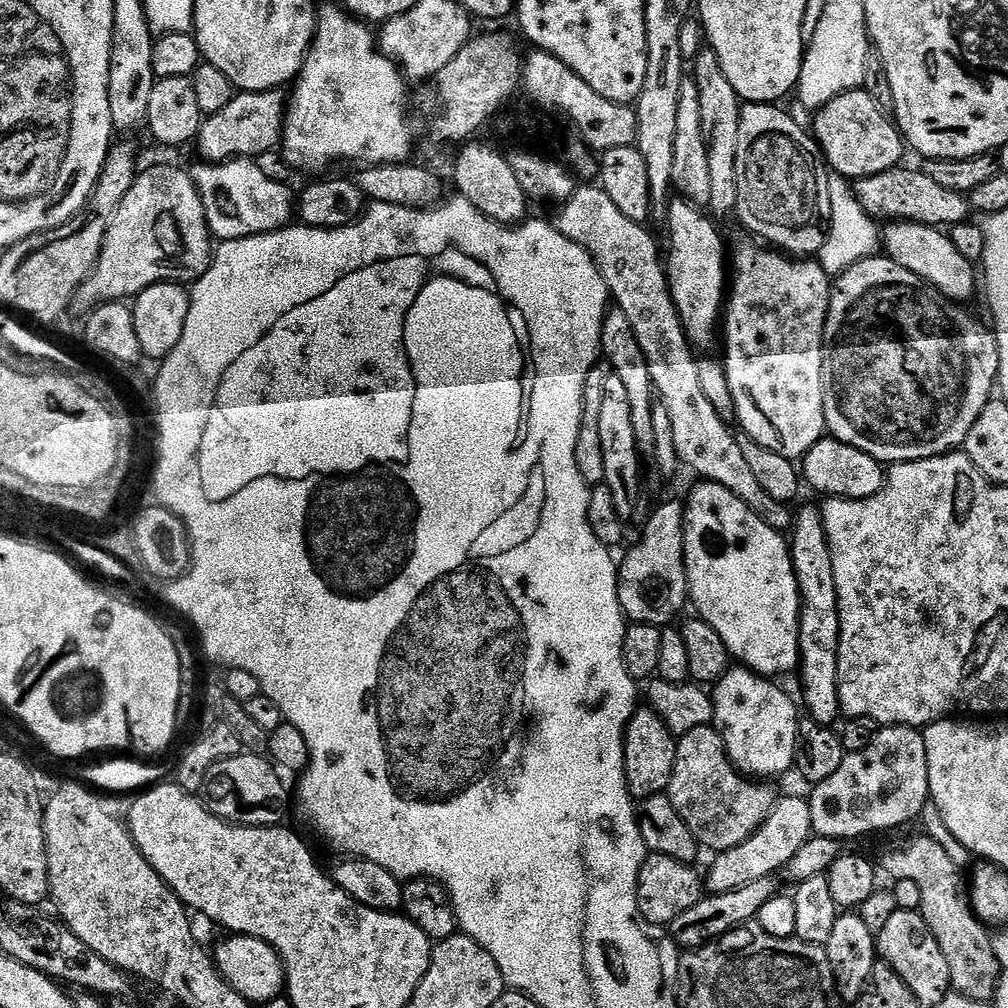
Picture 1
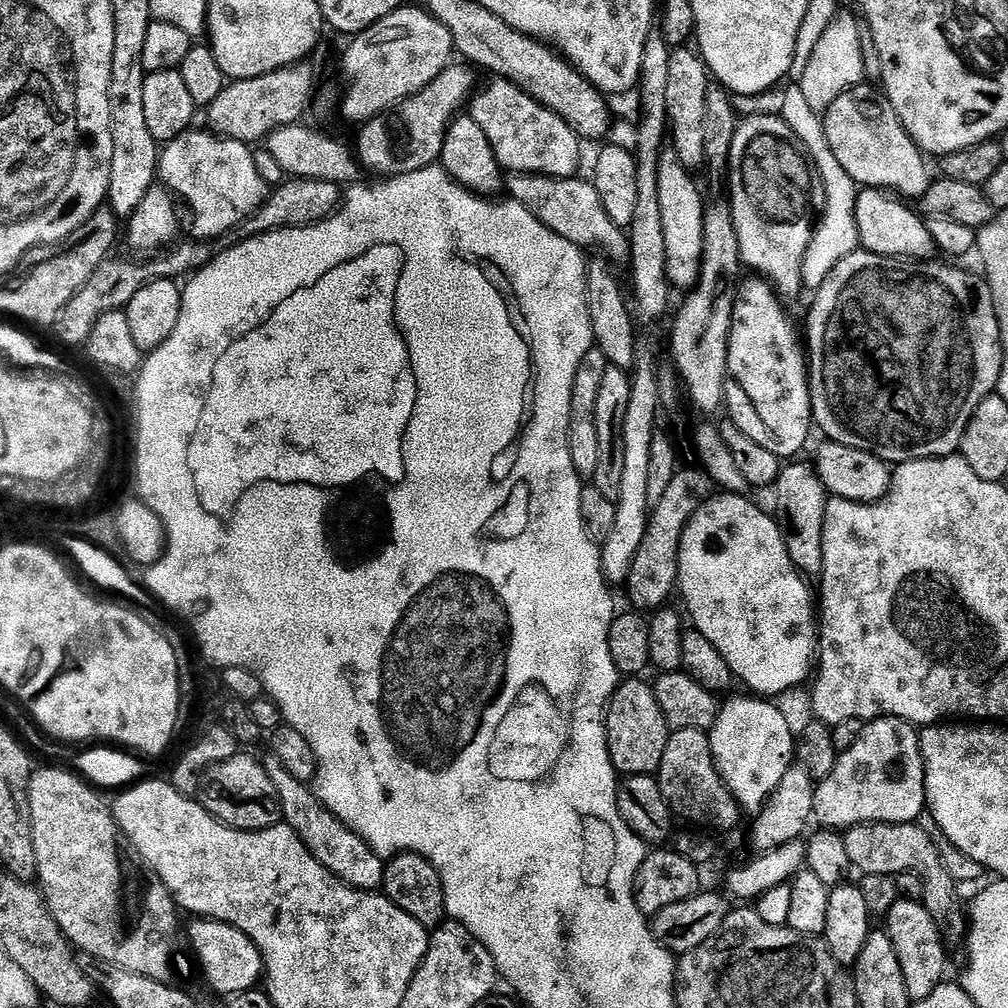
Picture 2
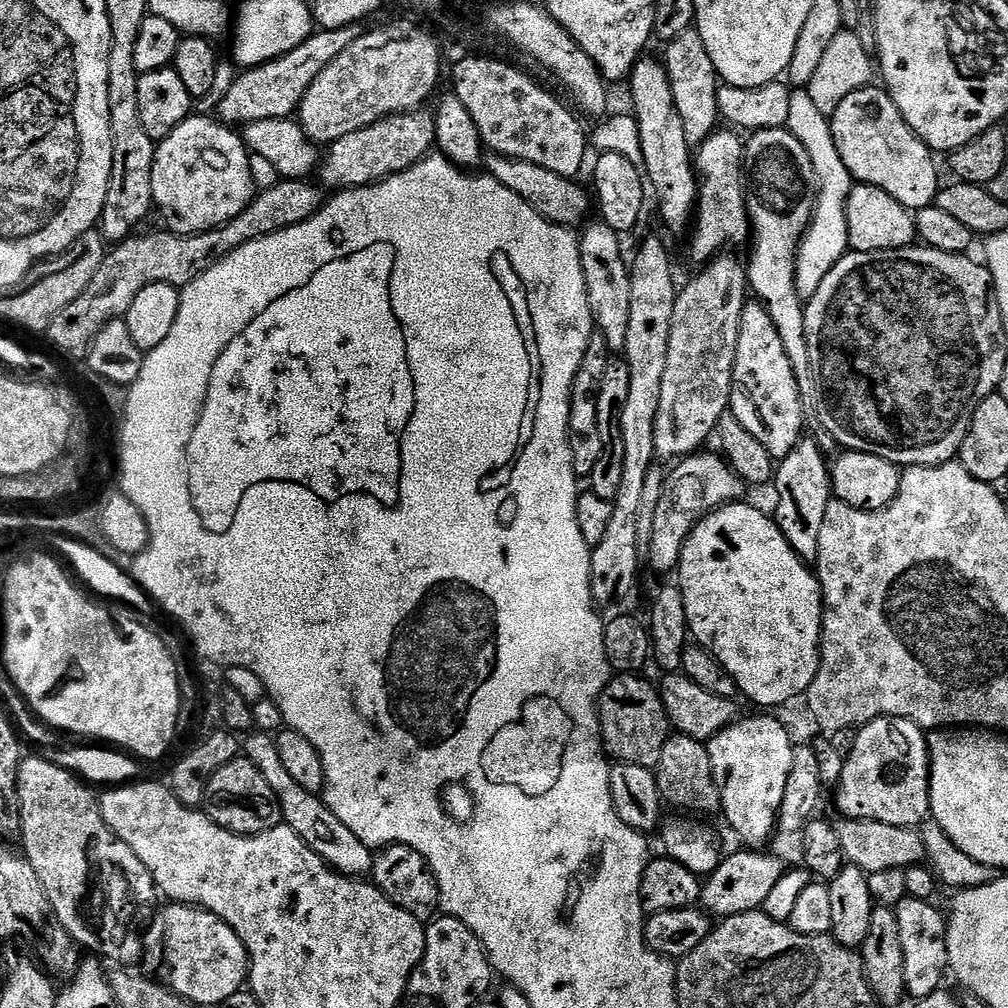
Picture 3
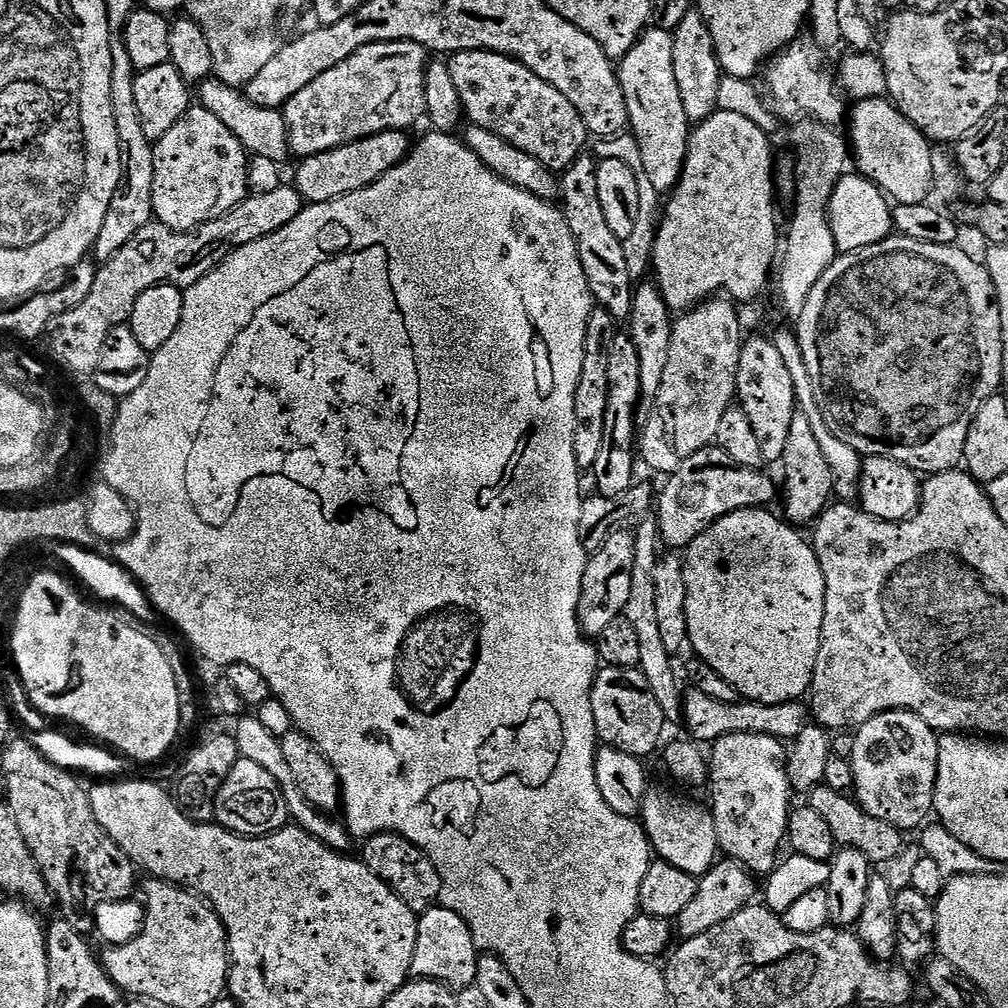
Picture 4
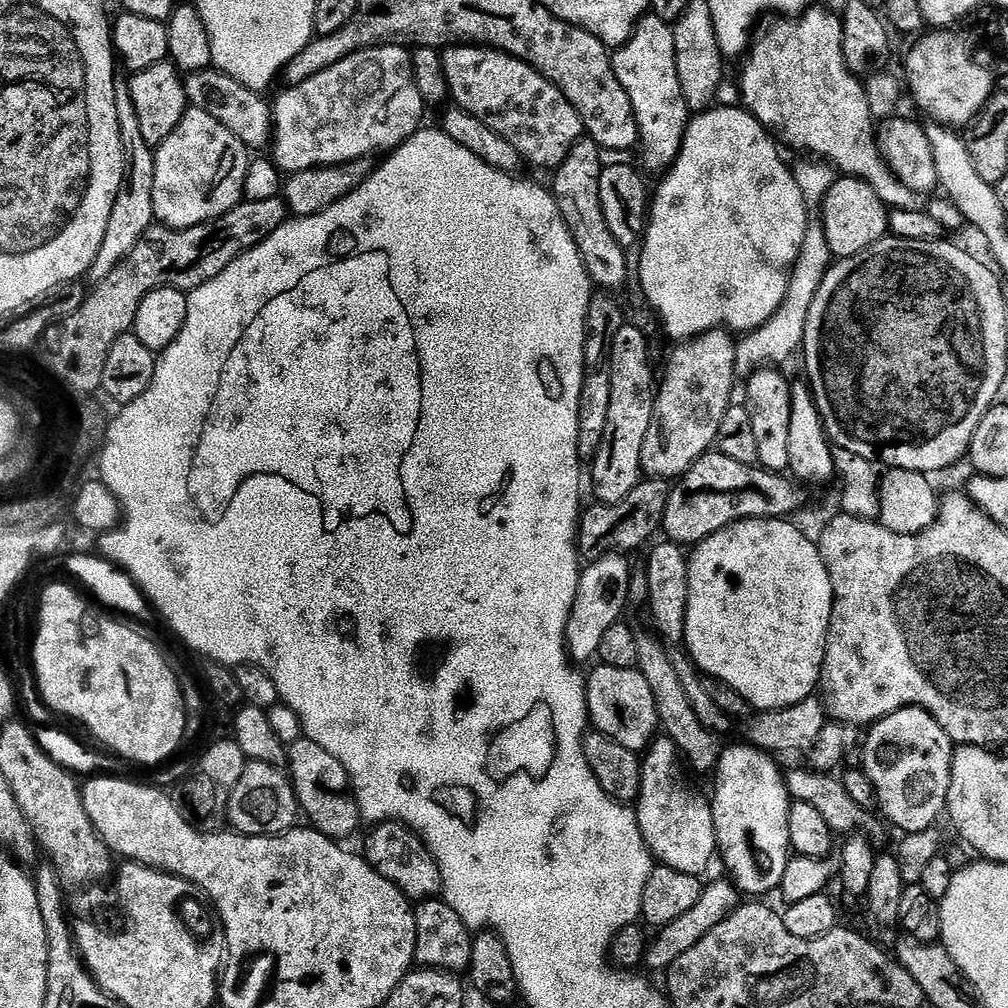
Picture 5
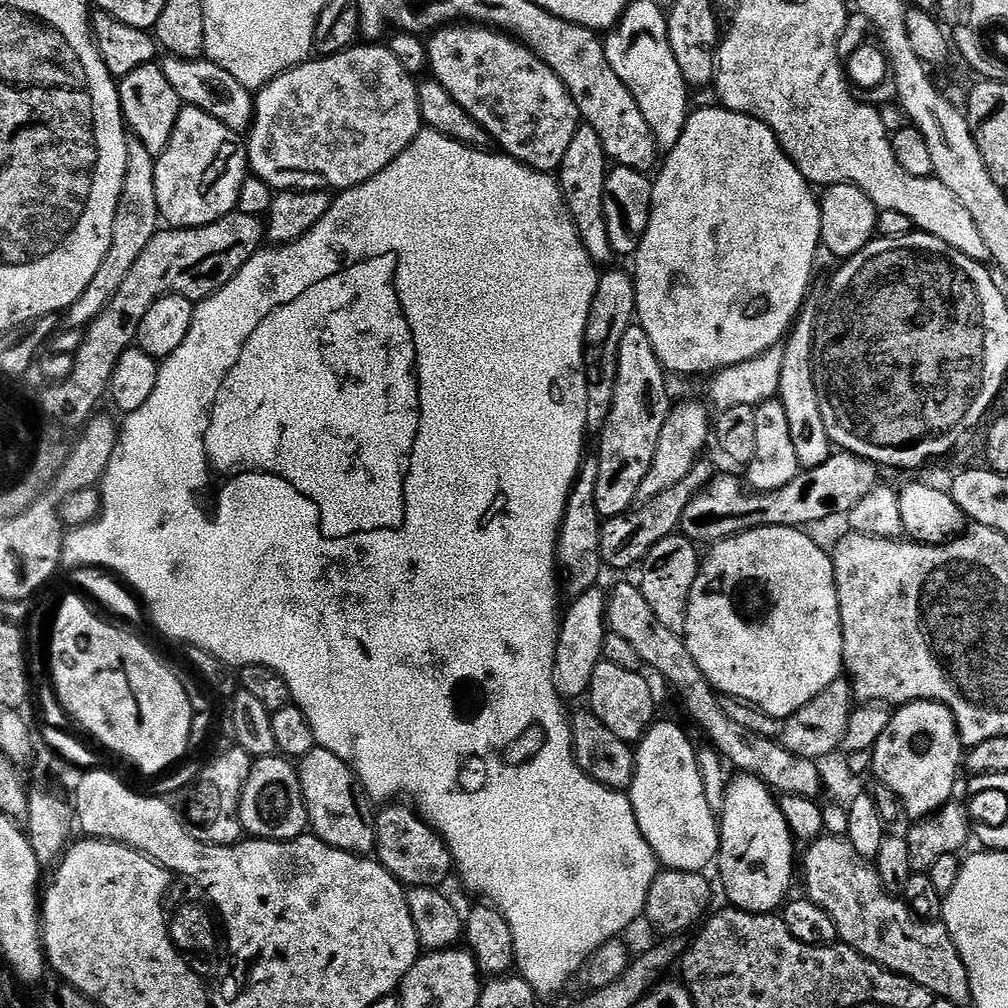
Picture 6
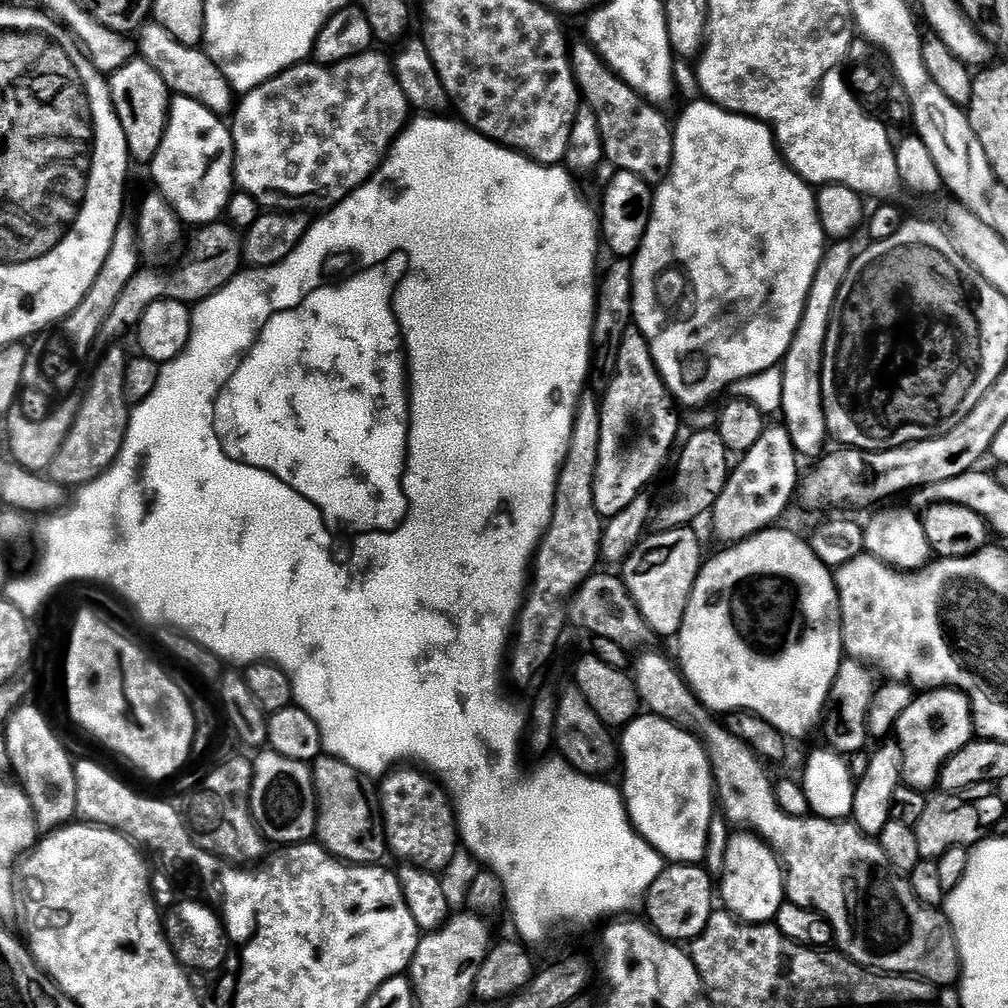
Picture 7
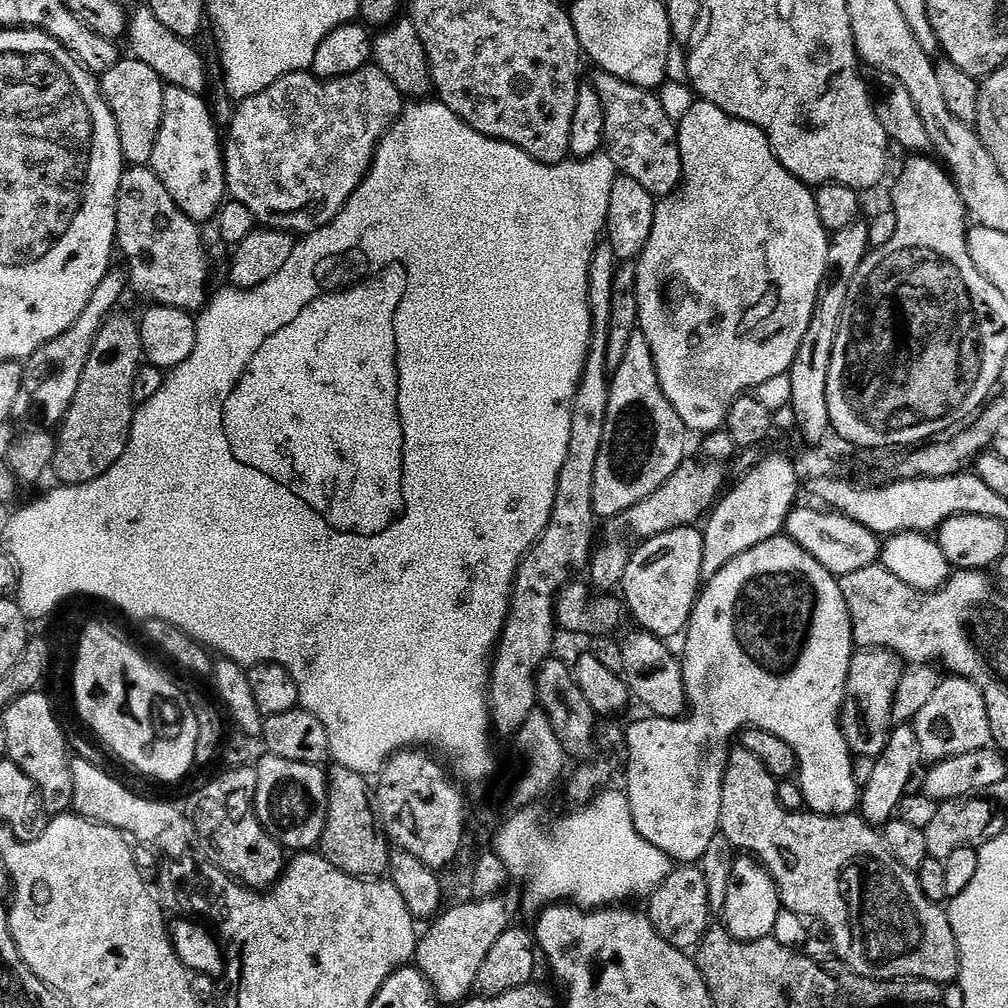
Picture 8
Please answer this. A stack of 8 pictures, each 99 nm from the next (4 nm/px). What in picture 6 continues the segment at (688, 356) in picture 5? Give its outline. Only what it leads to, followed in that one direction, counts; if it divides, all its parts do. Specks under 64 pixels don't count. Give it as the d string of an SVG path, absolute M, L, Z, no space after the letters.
M688 398L669 411L666 426L662 428L662 435L658 438L658 450L654 450L654 462L650 462L650 470L646 478L642 478L642 486L638 486L637 505L648 504L658 498L658 494L670 490L670 486L678 486L678 482L682 482L682 478L690 474L697 460L705 455L704 447L710 444L714 432L714 420L711 415L708 417L709 405L704 404Z

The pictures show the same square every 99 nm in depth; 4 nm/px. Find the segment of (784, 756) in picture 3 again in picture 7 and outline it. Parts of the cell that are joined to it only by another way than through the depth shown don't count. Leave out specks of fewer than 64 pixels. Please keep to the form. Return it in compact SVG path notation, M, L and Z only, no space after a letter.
M736 830L729 835L726 846L724 871L718 876L718 894L722 896L723 907L738 920L749 924L769 923L786 902L786 872L775 852L748 830Z

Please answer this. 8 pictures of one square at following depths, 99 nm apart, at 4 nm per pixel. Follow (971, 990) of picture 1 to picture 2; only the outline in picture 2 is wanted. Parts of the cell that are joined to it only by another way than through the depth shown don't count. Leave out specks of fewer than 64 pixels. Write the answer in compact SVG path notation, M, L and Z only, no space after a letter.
M919 823L911 824L859 824L847 829L843 833L846 842L846 854L850 854L852 868L860 871L860 874L869 876L870 874L886 874L887 876L900 876L904 872L913 872L922 878L923 898L921 903L927 912L935 917L937 923L946 924L947 935L951 938L963 937L966 932L966 912L960 909L960 886L952 876L949 865L940 857L940 852L936 849L936 844L932 841L932 836L924 828L919 828Z

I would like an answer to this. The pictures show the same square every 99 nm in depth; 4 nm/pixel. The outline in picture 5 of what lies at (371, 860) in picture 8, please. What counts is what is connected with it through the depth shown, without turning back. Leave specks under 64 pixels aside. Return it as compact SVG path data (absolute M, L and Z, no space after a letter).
M302 738L298 742L287 745L286 748L286 772L292 782L292 789L296 791L296 800L300 803L301 813L306 817L307 823L316 831L321 832L324 836L329 836L334 841L347 841L347 836L352 836L359 830L362 825L360 807L356 801L356 793L352 787L352 782L348 778L346 766L334 758L334 754L322 750L318 742Z

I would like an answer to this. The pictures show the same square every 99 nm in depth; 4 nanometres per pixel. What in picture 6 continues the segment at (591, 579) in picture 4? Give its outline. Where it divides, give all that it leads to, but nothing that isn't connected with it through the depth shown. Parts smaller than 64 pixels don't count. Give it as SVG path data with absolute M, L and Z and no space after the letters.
M597 586L575 597L569 608L567 605L560 622L560 637L556 640L556 669L552 673L558 694L568 702L579 696L581 699L587 693L592 674L602 663L608 615L608 597L602 589Z

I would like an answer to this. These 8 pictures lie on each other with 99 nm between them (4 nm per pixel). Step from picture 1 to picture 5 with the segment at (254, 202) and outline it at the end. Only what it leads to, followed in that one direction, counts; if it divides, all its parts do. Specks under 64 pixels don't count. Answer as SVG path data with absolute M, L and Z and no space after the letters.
M189 107L187 114L178 122L174 134L166 138L159 148L155 149L156 165L154 166L154 217L166 228L193 228L208 220L217 220L237 204L241 203L244 194L244 179L250 159L249 149L226 126L222 126L206 110Z

